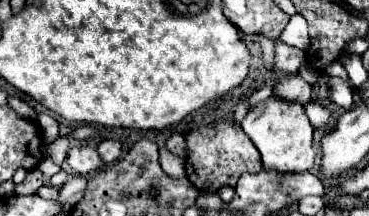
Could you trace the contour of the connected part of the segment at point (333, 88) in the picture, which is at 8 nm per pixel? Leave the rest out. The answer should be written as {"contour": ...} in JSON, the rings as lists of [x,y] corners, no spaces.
{"contour":[[[329,76],[327,84],[329,84],[329,98],[337,106],[347,110],[353,104],[353,84],[343,78],[337,78],[337,76]]]}

